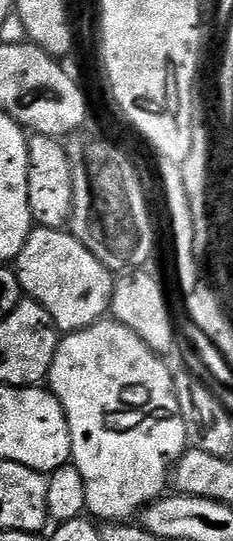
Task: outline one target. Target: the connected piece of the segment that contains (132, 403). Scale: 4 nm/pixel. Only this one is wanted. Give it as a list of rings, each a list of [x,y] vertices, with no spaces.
[[[103,320],[83,330],[67,333],[65,337],[59,341],[58,347],[56,348],[56,356],[52,360],[52,368],[50,369],[48,379],[48,389],[50,393],[57,396],[66,413],[68,428],[72,436],[72,452],[70,456],[72,464],[78,469],[80,476],[84,476],[87,511],[89,511],[95,519],[102,518],[101,521],[103,523],[125,522],[133,519],[131,518],[133,514],[134,517],[141,515],[146,507],[163,497],[163,495],[167,493],[168,483],[172,478],[172,460],[181,458],[188,449],[184,420],[180,416],[180,404],[176,400],[176,392],[174,391],[175,371],[173,369],[169,370],[162,362],[165,361],[163,361],[159,355],[155,354],[153,350],[150,350],[148,344],[144,344],[144,340],[140,340],[140,336],[136,336],[136,332],[124,328],[124,324],[113,320]]]

